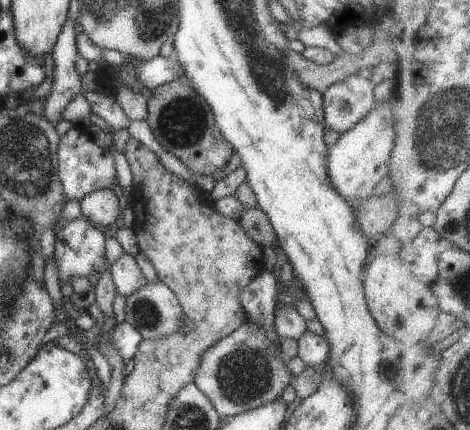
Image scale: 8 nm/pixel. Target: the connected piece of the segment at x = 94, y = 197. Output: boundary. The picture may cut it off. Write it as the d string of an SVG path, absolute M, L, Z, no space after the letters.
M109 188L85 194L79 201L80 217L93 225L111 225L119 215L117 197Z

